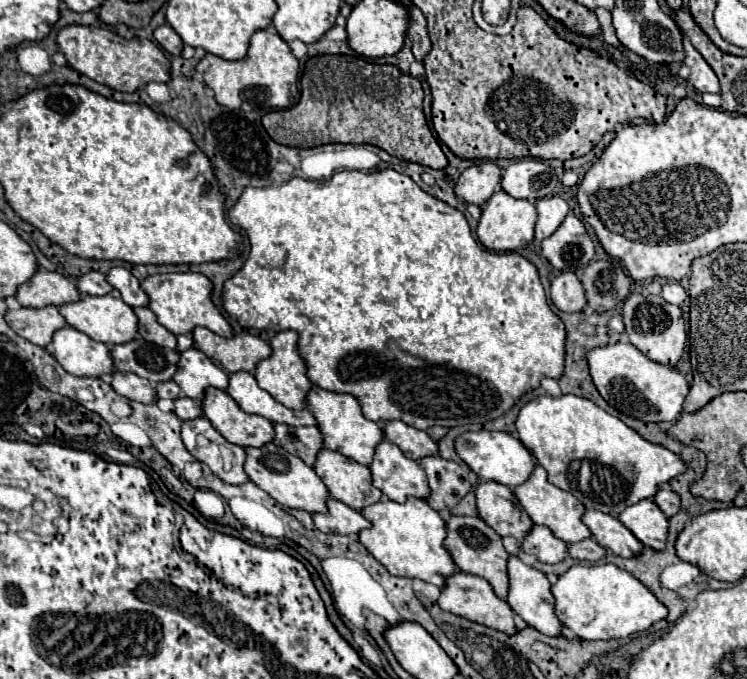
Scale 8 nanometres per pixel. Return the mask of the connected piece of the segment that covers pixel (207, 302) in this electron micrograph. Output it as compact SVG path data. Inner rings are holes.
M162 273L162 275L152 275L140 281L142 291L148 295L150 303L148 307L154 311L158 317L158 323L166 327L174 335L190 333L194 327L206 327L214 331L220 337L232 337L232 327L228 321L222 317L222 313L216 309L216 305L210 299L212 293L212 283L206 279L202 273Z

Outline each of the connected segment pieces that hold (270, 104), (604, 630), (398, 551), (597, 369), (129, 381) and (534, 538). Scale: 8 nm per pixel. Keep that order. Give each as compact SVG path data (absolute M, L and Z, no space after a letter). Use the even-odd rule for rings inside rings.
M256 31L250 39L248 55L238 61L226 61L216 55L204 55L196 65L202 73L206 87L214 91L214 99L228 109L242 111L268 111L268 109L288 109L290 107L290 87L298 81L298 59L290 53L288 43L270 31Z
M574 565L558 577L552 585L554 611L564 627L574 631L580 639L618 639L648 629L652 623L664 619L668 609L660 605L636 577L616 565Z
M408 497L404 503L380 499L378 503L364 507L360 513L372 523L372 527L362 529L358 533L358 541L378 563L388 569L390 575L418 577L440 587L444 585L444 577L450 577L456 571L450 553L442 545L446 537L444 519L424 499Z
M612 343L606 347L596 347L586 353L586 361L598 393L620 413L646 423L676 421L682 413L682 403L688 395L686 377L672 367L650 361L632 343Z
M112 373L112 389L132 401L140 403L154 403L156 401L156 391L152 389L150 381L144 381L142 377L136 377L134 373Z
M534 525L526 533L522 539L522 551L526 555L534 555L540 563L560 563L568 555L566 543L556 541L556 537L552 537L552 533L542 525Z

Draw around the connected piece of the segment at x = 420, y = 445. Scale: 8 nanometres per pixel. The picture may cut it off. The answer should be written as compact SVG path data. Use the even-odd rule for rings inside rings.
M388 421L388 423L384 423L382 433L384 433L384 439L388 439L396 447L400 447L400 451L408 459L418 461L418 459L422 459L426 455L436 455L438 453L436 441L430 439L426 431L420 431L416 427L404 425L402 421Z

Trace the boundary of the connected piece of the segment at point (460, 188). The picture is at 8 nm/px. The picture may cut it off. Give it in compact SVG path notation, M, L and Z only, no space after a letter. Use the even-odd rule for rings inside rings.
M478 161L476 165L462 171L454 193L464 203L482 207L492 197L492 193L500 191L500 175L502 171L494 161Z

